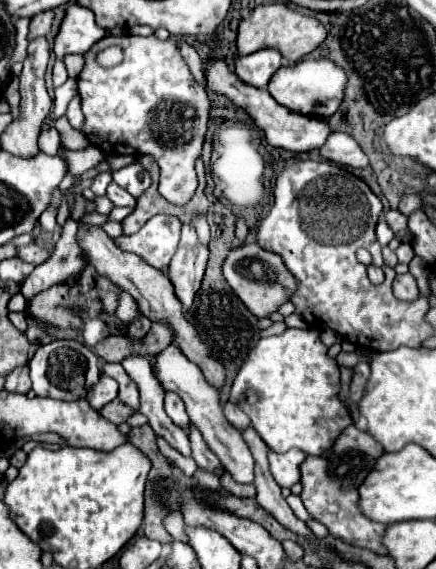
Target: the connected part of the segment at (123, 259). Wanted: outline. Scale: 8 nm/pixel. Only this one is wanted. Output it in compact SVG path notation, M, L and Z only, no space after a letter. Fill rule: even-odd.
M79 221L77 239L81 239L81 249L85 251L87 259L91 259L91 265L97 267L99 275L107 275L107 279L111 279L111 283L115 283L115 285L123 287L123 291L131 293L133 299L137 301L141 313L149 321L169 323L169 327L175 331L173 343L177 343L177 347L187 355L187 359L191 359L193 363L199 365L207 383L211 383L217 391L221 391L225 385L225 367L217 359L211 359L207 345L199 339L197 331L191 329L191 323L183 317L181 303L175 297L175 289L173 289L169 277L165 277L159 269L153 269L151 265L147 265L141 257L127 253L127 251L119 251L119 247L115 247L115 241L101 227L87 227L83 221Z

